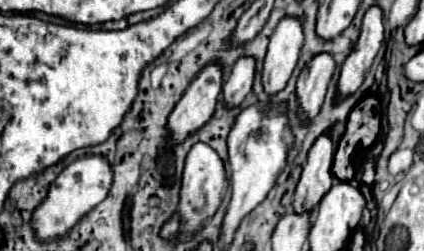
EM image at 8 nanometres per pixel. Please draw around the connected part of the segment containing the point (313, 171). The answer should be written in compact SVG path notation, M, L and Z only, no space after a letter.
M322 135L316 139L308 153L308 161L304 165L300 183L294 193L292 209L298 209L298 213L306 213L306 209L316 211L322 197L330 191L334 185L334 177L330 173L334 157L334 145L328 135Z

